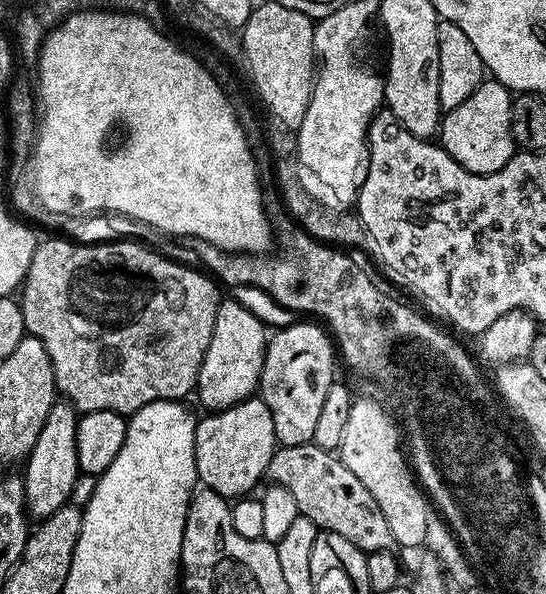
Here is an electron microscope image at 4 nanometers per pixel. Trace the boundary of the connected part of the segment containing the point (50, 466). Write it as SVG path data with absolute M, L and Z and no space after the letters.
M56 402L48 411L44 430L40 430L40 438L36 438L36 446L32 446L30 455L24 461L26 472L21 473L24 494L26 495L26 511L35 521L47 520L56 510L71 503L70 495L79 475L76 458L76 426L79 413L69 402Z

